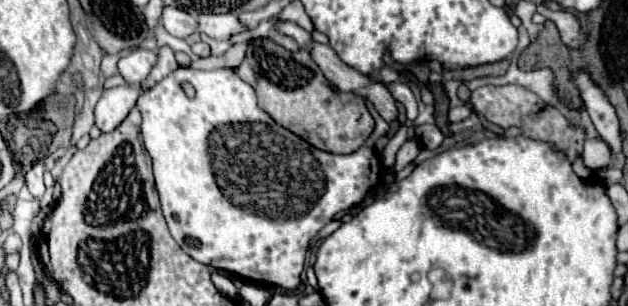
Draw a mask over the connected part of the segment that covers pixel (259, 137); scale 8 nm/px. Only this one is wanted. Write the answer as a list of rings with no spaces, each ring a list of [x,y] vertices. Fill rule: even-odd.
[[[180,67],[150,91],[142,93],[136,105],[140,113],[144,111],[142,137],[154,163],[156,189],[174,241],[192,259],[256,283],[296,289],[300,285],[300,273],[310,241],[334,219],[336,213],[358,205],[372,185],[380,181],[382,160],[375,148],[362,145],[350,155],[334,155],[314,149],[264,113],[256,105],[254,89],[244,83],[234,69],[196,71]],[[184,81],[194,85],[194,99],[188,99],[182,91],[180,83]]]

